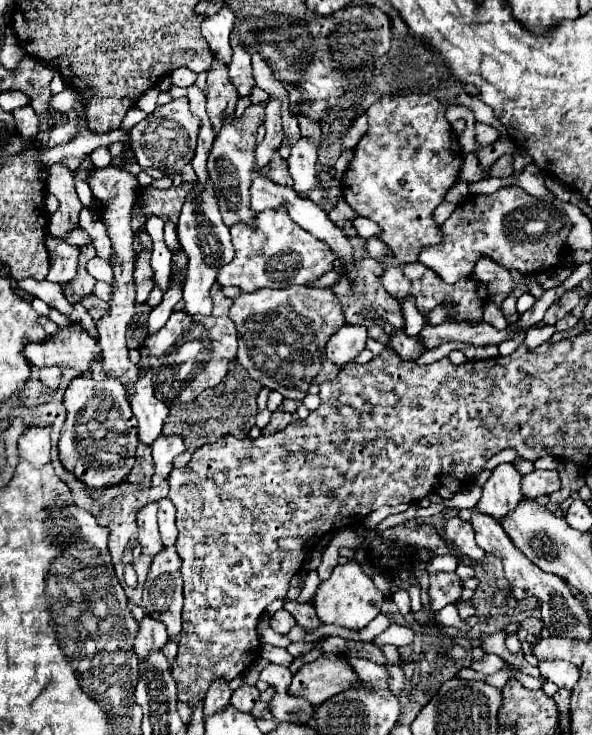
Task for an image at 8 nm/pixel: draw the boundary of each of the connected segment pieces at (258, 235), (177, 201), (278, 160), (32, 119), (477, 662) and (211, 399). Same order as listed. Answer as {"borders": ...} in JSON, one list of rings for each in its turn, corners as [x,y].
{"borders":[[[[281,205],[279,209],[265,209],[261,213],[255,215],[255,229],[251,229],[251,225],[239,221],[239,225],[231,227],[231,237],[233,237],[233,245],[235,245],[235,259],[219,269],[219,277],[217,281],[225,287],[225,285],[237,285],[241,287],[241,291],[251,293],[255,289],[261,287],[289,287],[289,285],[303,285],[303,283],[313,283],[317,281],[325,271],[331,271],[331,263],[335,261],[333,253],[311,233],[307,233],[305,229],[301,229],[295,221],[291,221],[291,217],[287,215],[287,207]]],[[[183,183],[179,187],[171,187],[165,191],[159,189],[143,189],[141,191],[141,205],[139,209],[133,211],[133,229],[135,233],[145,225],[149,215],[159,215],[161,219],[171,219],[173,223],[177,223],[179,213],[181,213],[181,205],[187,197],[187,193],[191,191],[189,183]]],[[[275,151],[275,153],[273,153],[271,163],[269,163],[269,165],[265,165],[265,167],[259,171],[259,175],[263,175],[263,177],[271,179],[271,181],[273,181],[273,183],[277,183],[277,185],[293,187],[293,181],[291,181],[291,175],[289,175],[289,165],[287,165],[287,161],[279,155],[279,151]]],[[[27,105],[23,109],[17,109],[13,113],[13,117],[15,117],[15,127],[17,127],[19,137],[23,137],[23,139],[35,139],[37,137],[37,133],[39,133],[39,117],[33,111],[31,105]]],[[[485,655],[483,659],[473,659],[471,661],[471,669],[483,673],[483,675],[493,675],[497,671],[501,670],[505,663],[499,655]]],[[[235,363],[235,367],[227,373],[227,377],[215,389],[201,393],[195,401],[187,405],[171,407],[169,417],[165,419],[163,431],[181,435],[189,453],[199,449],[199,445],[211,443],[225,435],[243,439],[249,435],[249,429],[255,425],[255,415],[257,415],[255,401],[259,391],[261,391],[261,385],[257,385],[257,381],[253,381],[239,363]]]]}

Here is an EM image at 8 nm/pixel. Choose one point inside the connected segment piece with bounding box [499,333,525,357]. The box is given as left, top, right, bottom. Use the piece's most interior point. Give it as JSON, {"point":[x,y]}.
{"point":[507,347]}

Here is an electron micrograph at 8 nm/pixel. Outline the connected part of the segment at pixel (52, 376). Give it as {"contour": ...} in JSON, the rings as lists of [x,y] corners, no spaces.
{"contour":[[[43,367],[41,369],[41,373],[39,373],[39,379],[49,387],[49,389],[55,389],[59,383],[59,375],[61,375],[61,371],[59,371],[59,367]]]}

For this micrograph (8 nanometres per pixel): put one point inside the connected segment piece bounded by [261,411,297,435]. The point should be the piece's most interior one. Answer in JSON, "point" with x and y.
{"point":[279,419]}

